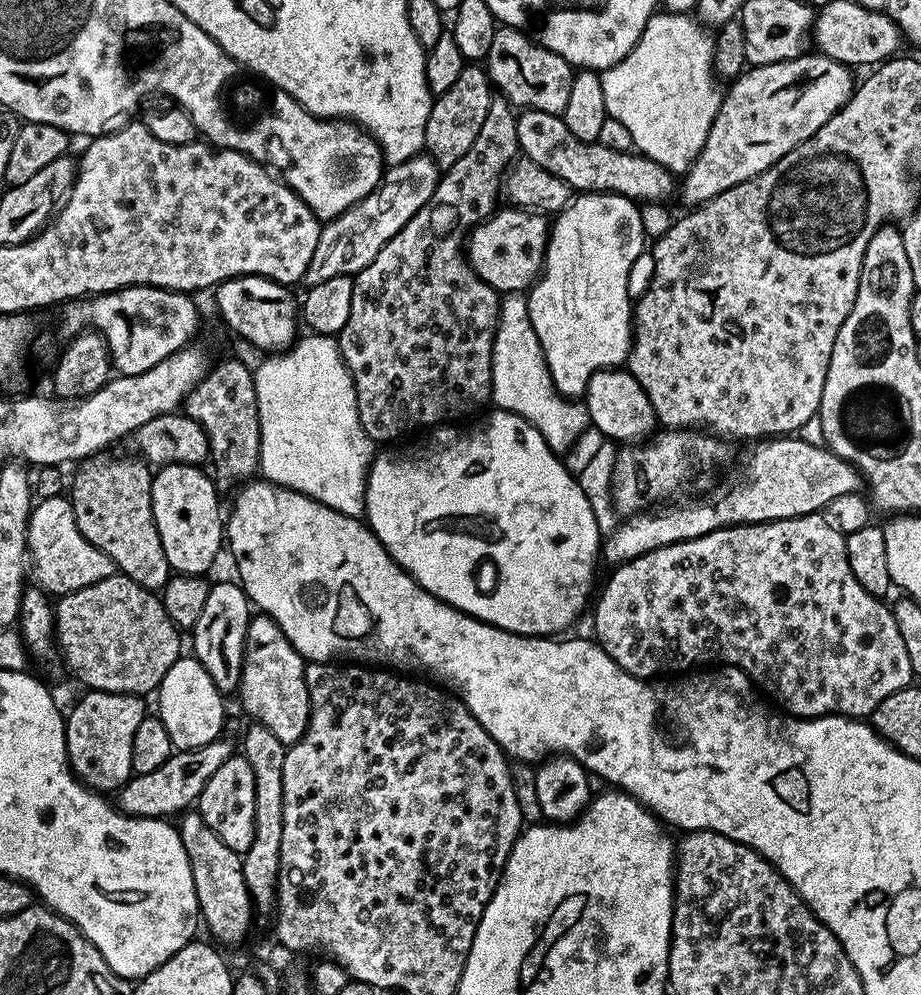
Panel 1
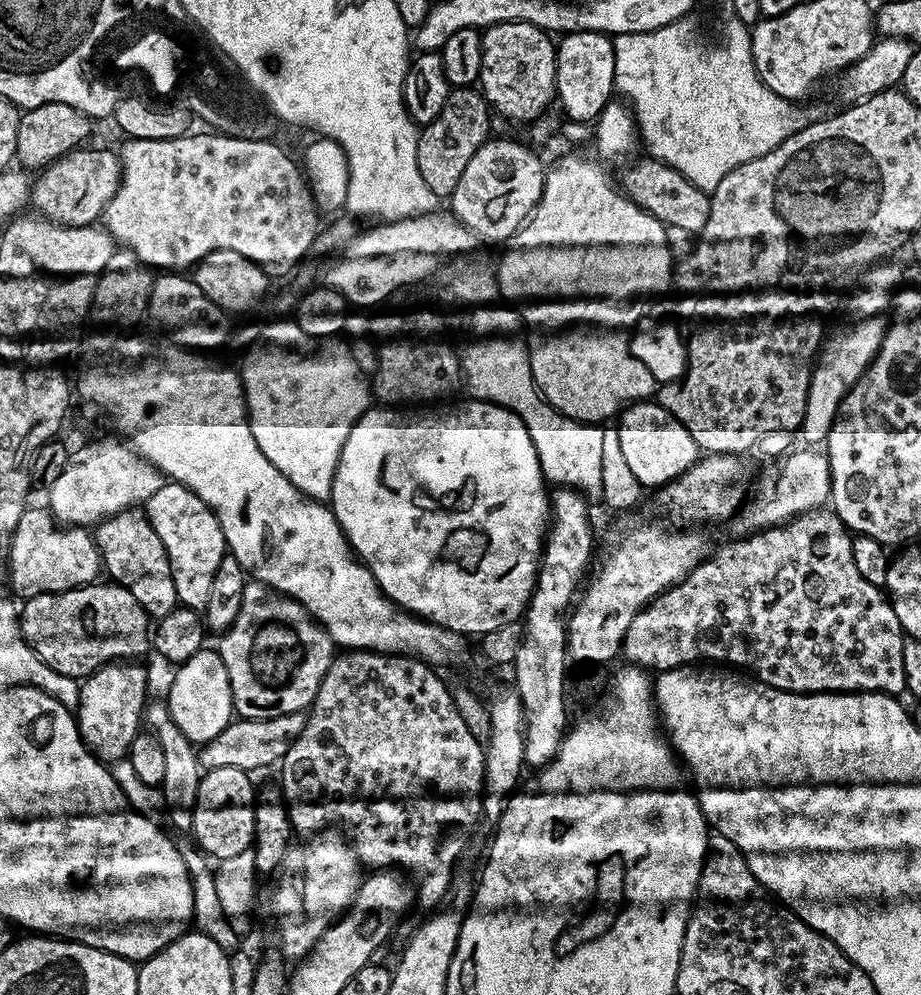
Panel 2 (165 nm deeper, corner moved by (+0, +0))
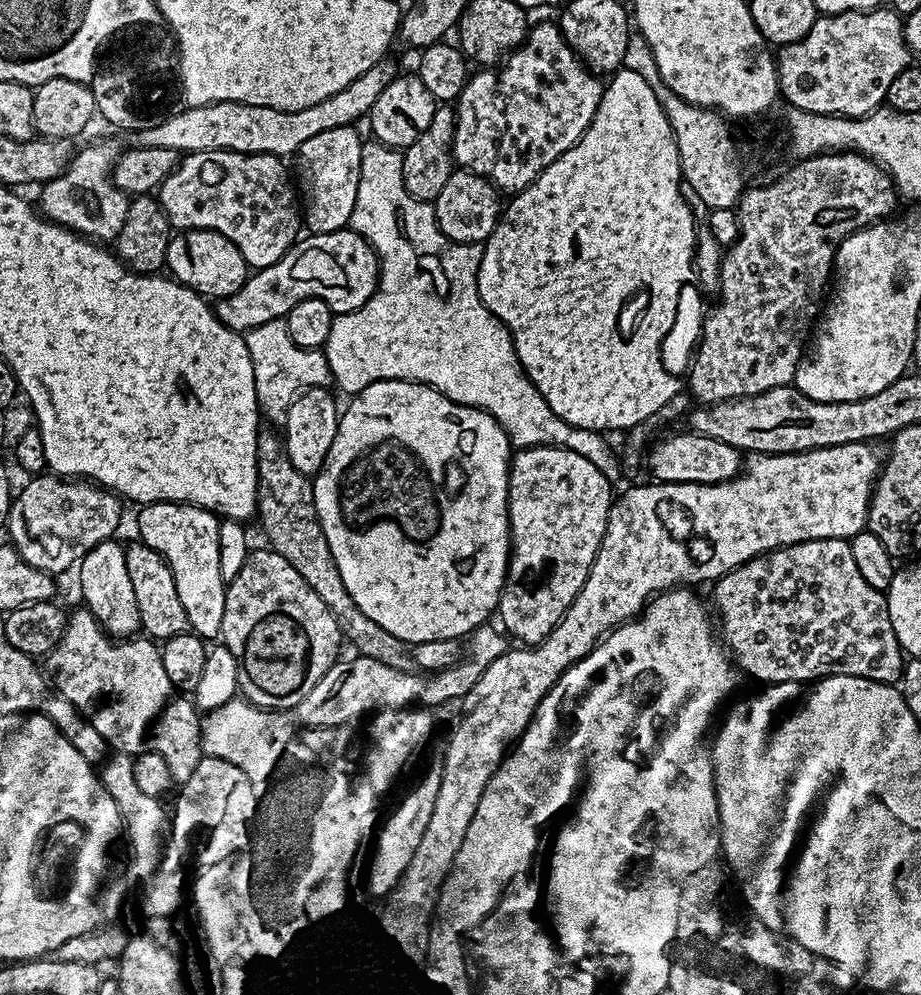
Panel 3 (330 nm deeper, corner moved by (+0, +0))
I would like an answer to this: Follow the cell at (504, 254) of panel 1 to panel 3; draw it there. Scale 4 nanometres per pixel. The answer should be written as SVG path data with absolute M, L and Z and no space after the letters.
M345 227L334 233L305 235L281 260L253 271L235 294L219 301L218 315L226 327L244 334L287 317L289 310L303 300L325 300L336 314L353 312L377 287L378 264L370 255L368 241Z

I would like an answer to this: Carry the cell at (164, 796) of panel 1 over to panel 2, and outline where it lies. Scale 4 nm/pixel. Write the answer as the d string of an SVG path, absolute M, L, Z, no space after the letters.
M304 712L282 714L278 718L266 718L265 720L233 719L216 738L199 745L200 767L204 770L233 768L256 774L259 768L268 768L271 764L272 767L279 765L284 759L286 750L290 750L298 734L302 734L305 719Z

